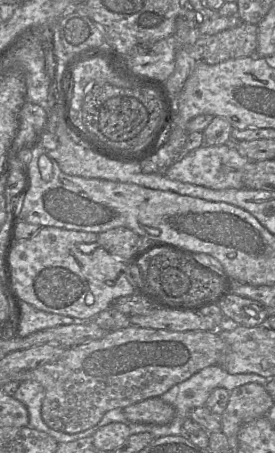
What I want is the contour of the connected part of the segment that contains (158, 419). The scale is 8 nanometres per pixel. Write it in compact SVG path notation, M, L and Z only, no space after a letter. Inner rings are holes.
M160 397L148 398L122 409L125 418L134 423L166 425L175 416L174 408Z

